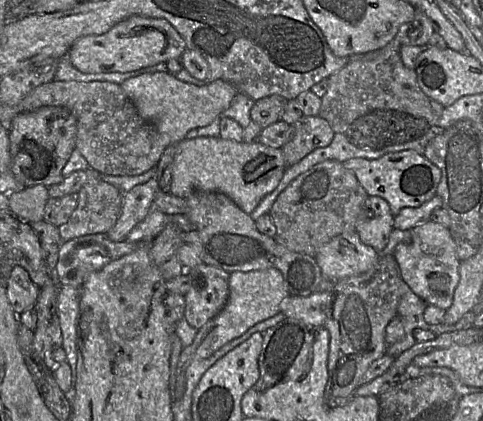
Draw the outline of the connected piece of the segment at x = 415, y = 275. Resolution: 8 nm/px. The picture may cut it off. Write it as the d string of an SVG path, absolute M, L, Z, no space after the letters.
M431 220L416 225L409 230L409 238L396 245L393 256L403 281L416 295L445 311L451 306L459 283L460 260L448 227Z

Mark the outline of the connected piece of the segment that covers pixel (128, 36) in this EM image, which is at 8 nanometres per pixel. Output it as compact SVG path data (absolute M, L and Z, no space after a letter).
M133 15L104 34L83 36L75 40L66 56L82 73L131 72L180 58L185 49L184 38L166 19Z

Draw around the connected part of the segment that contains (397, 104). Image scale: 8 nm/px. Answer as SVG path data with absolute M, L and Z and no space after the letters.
M398 39L391 40L386 46L378 51L374 59L363 57L350 57L350 61L339 71L333 73L328 80L326 93L321 97L319 116L325 119L334 133L344 133L347 128L359 117L374 110L396 110L421 117L430 125L436 124L444 107L429 98L418 85L415 69L407 68L400 56L401 44Z

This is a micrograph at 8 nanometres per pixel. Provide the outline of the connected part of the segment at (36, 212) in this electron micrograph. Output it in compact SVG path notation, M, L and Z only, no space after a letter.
M27 187L8 194L9 209L18 219L32 224L43 220L48 198L47 187Z

